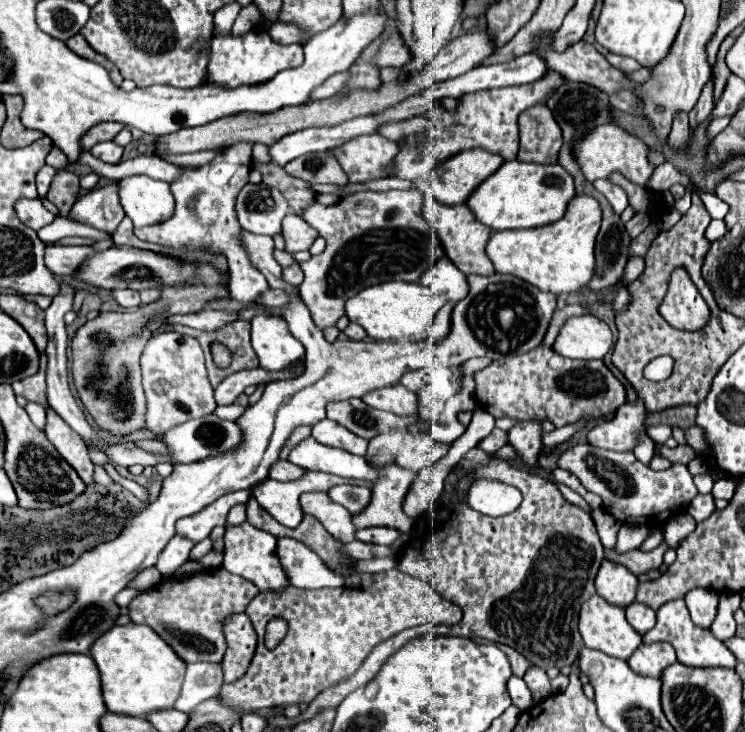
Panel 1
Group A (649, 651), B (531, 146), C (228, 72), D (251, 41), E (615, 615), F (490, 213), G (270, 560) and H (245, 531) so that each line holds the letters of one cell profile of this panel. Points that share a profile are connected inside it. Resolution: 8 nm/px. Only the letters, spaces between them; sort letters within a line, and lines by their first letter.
A
B
C D
E
F
G H

